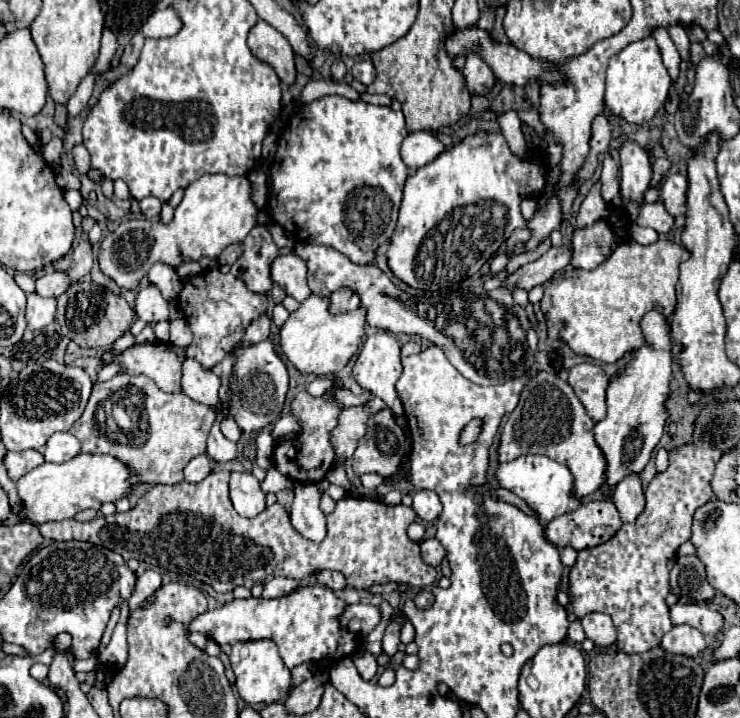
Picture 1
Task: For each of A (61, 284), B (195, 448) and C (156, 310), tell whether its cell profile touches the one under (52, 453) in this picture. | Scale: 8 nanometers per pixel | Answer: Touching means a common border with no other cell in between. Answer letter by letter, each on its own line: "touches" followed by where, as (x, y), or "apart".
A: apart
B: touches (77, 439)
C: apart

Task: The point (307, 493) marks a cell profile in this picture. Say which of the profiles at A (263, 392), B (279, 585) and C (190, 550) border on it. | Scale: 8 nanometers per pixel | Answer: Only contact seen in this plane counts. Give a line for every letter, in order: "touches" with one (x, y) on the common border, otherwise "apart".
A: apart
B: apart
C: touches (307, 537)

